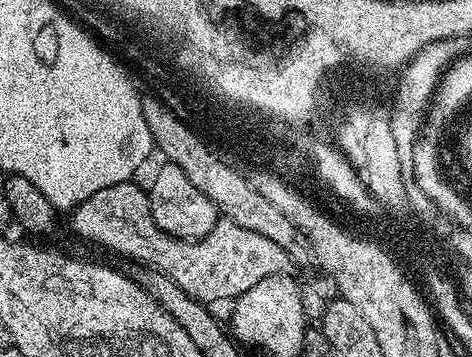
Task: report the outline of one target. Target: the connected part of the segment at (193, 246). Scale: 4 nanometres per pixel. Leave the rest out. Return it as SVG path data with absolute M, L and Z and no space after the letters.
M134 180L126 181L125 183L117 183L113 187L105 187L105 191L97 191L97 195L91 195L89 199L85 199L85 203L81 203L76 209L70 210L71 229L79 237L84 237L87 241L92 241L95 245L100 245L103 249L108 249L111 253L116 253L119 257L128 257L128 262L142 265L148 269L156 269L165 275L169 275L169 279L173 279L173 283L177 283L177 287L181 287L181 291L185 291L191 297L204 303L212 303L211 301L227 301L226 303L234 302L235 298L240 297L245 291L249 291L249 287L257 287L257 283L266 277L272 277L278 273L290 274L291 270L291 253L288 250L282 249L277 243L273 243L273 239L265 239L265 235L257 235L257 231L249 231L249 227L241 227L237 223L226 219L220 219L213 227L213 231L209 231L209 235L200 237L197 241L185 241L181 237L171 237L165 231L161 231L161 227L157 227L157 223L151 214L151 199L146 188L143 189L139 185L135 185Z

